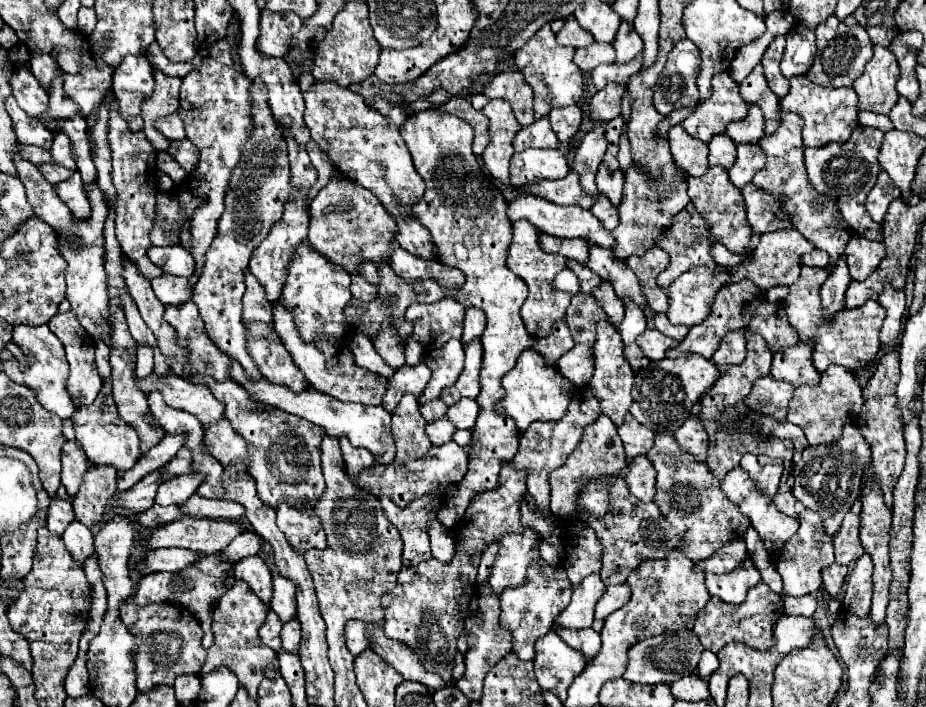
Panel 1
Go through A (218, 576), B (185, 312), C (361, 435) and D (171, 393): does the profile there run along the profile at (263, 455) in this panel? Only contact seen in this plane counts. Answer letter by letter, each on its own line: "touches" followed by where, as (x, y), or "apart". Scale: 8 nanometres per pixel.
A: apart
B: touches (211, 377)
C: touches (298, 416)
D: touches (211, 394)

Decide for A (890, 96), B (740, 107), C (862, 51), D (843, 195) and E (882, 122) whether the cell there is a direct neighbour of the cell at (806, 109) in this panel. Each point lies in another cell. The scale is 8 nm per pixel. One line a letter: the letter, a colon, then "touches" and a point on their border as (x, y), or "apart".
A: touches (857, 97)
B: apart
C: touches (825, 86)
D: touches (835, 141)
E: touches (857, 117)

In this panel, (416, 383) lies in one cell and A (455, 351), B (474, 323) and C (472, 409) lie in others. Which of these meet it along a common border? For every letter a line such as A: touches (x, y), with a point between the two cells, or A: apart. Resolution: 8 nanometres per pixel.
A: touches (428, 380)
B: apart
C: apart

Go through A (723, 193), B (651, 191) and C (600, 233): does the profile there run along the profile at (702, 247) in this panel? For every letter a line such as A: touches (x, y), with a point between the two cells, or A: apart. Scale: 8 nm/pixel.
A: touches (703, 220)
B: touches (670, 224)
C: apart

